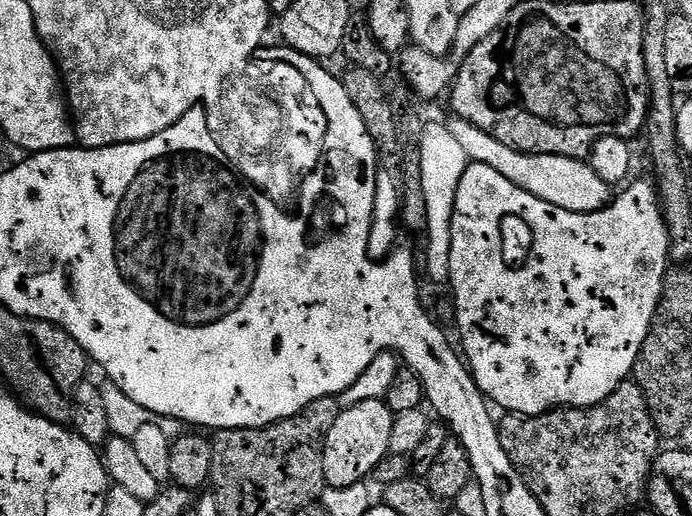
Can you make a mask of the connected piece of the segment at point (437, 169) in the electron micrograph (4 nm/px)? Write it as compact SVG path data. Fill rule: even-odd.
M425 123L421 140L422 150L422 183L423 194L427 203L427 221L429 230L426 235L426 253L428 263L426 271L436 284L448 284L450 274L450 242L452 241L452 219L454 218L454 198L458 194L458 182L462 182L462 174L466 174L469 166L466 150L462 150L458 138L450 134L447 123Z

